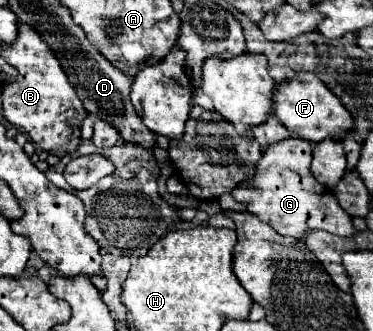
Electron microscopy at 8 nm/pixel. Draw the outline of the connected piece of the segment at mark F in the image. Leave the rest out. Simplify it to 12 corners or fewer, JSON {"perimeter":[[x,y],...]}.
{"perimeter":[[314,72],[274,88],[274,116],[310,142],[354,128]]}

